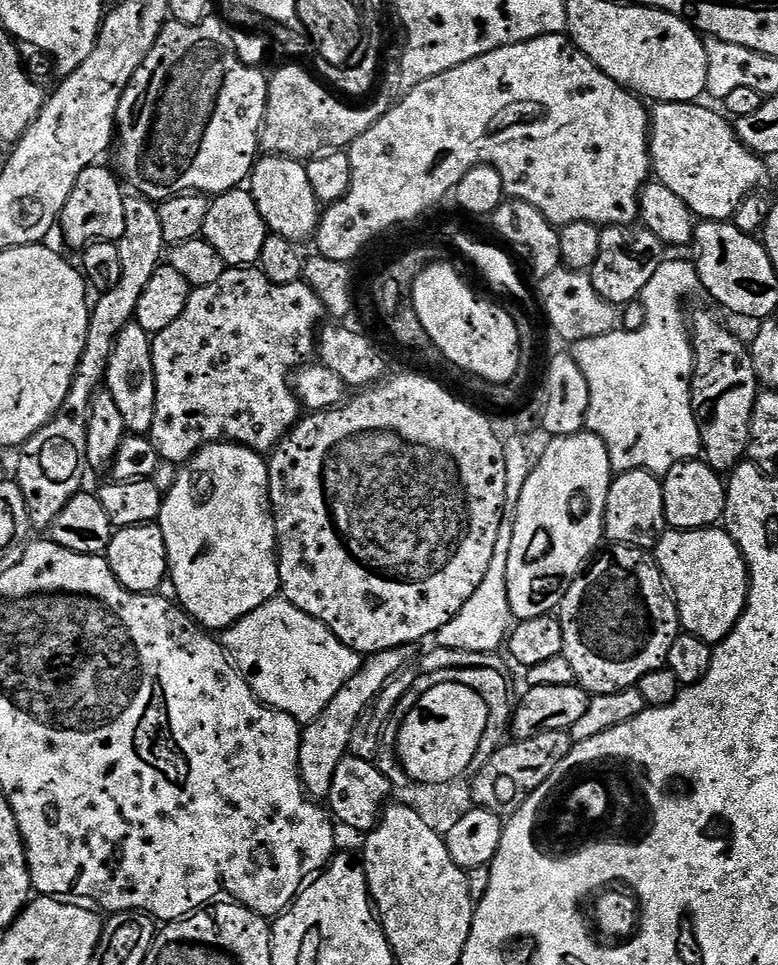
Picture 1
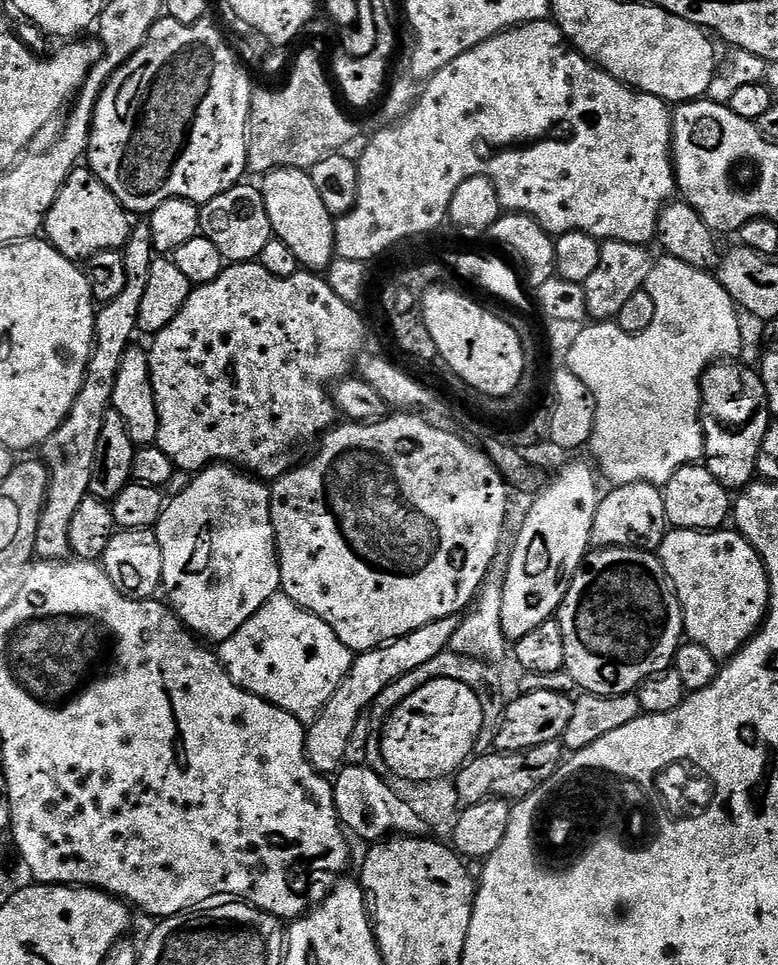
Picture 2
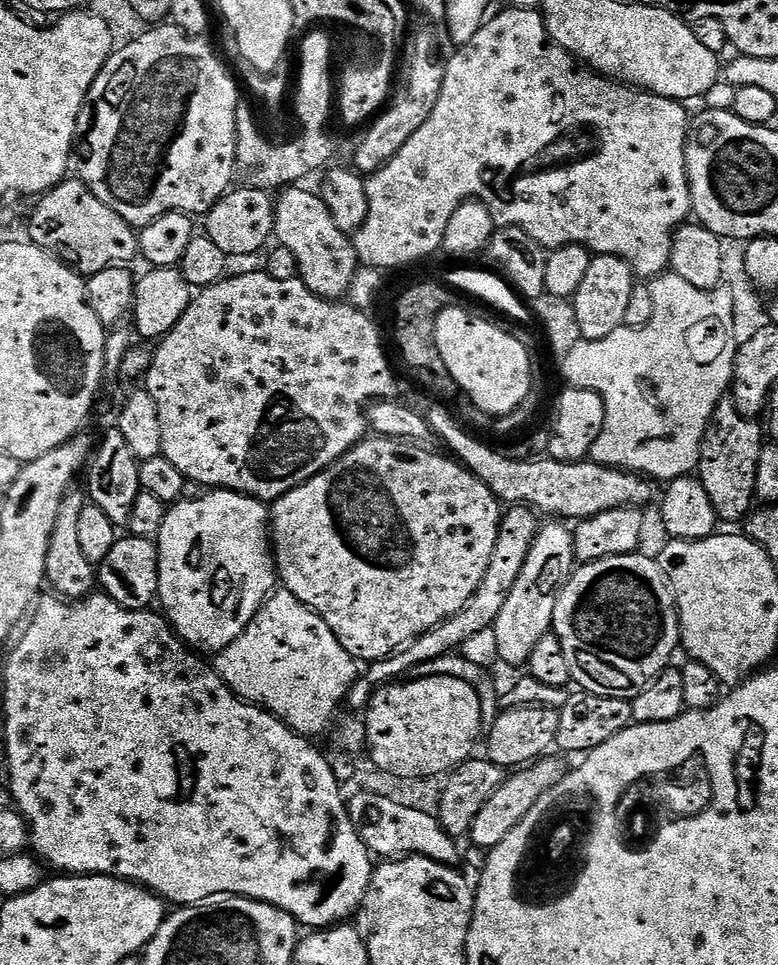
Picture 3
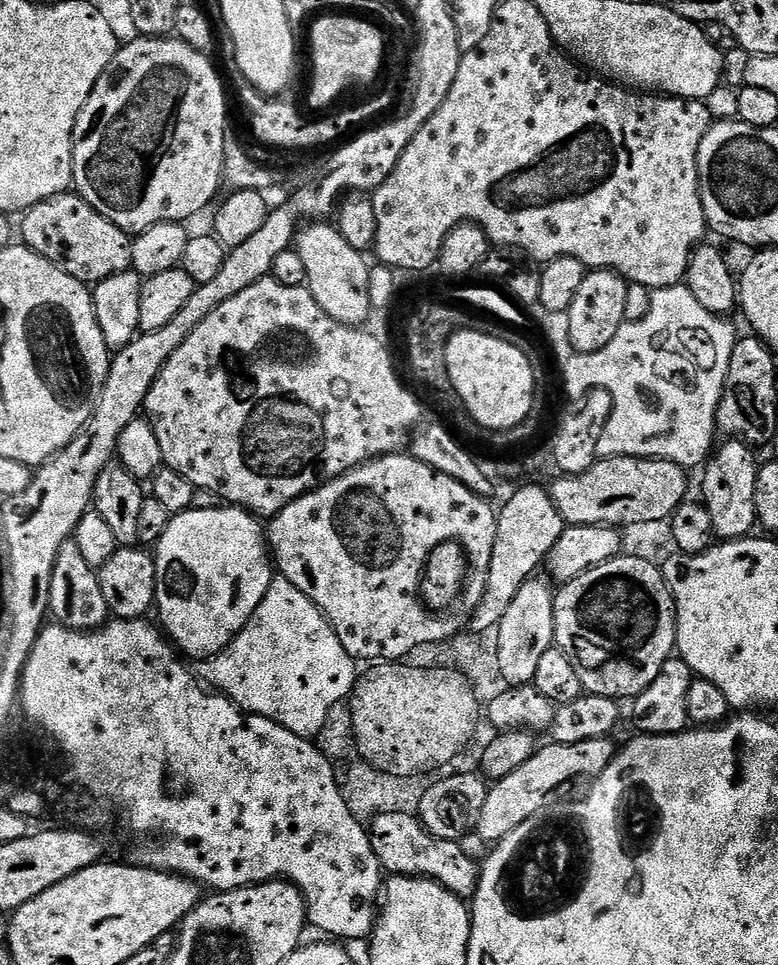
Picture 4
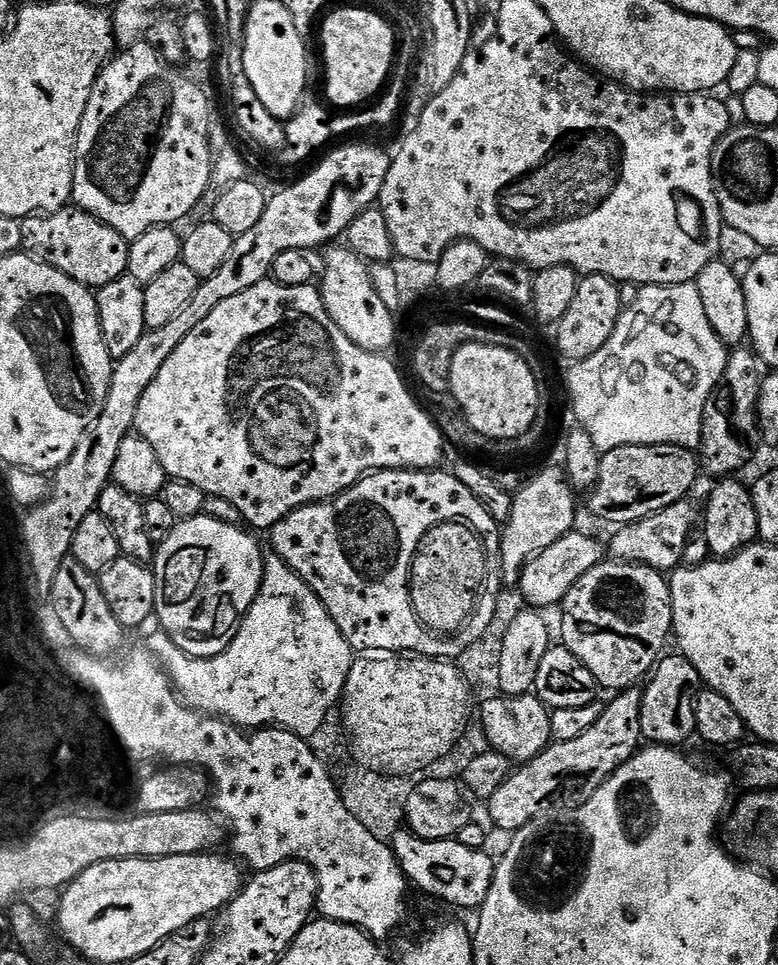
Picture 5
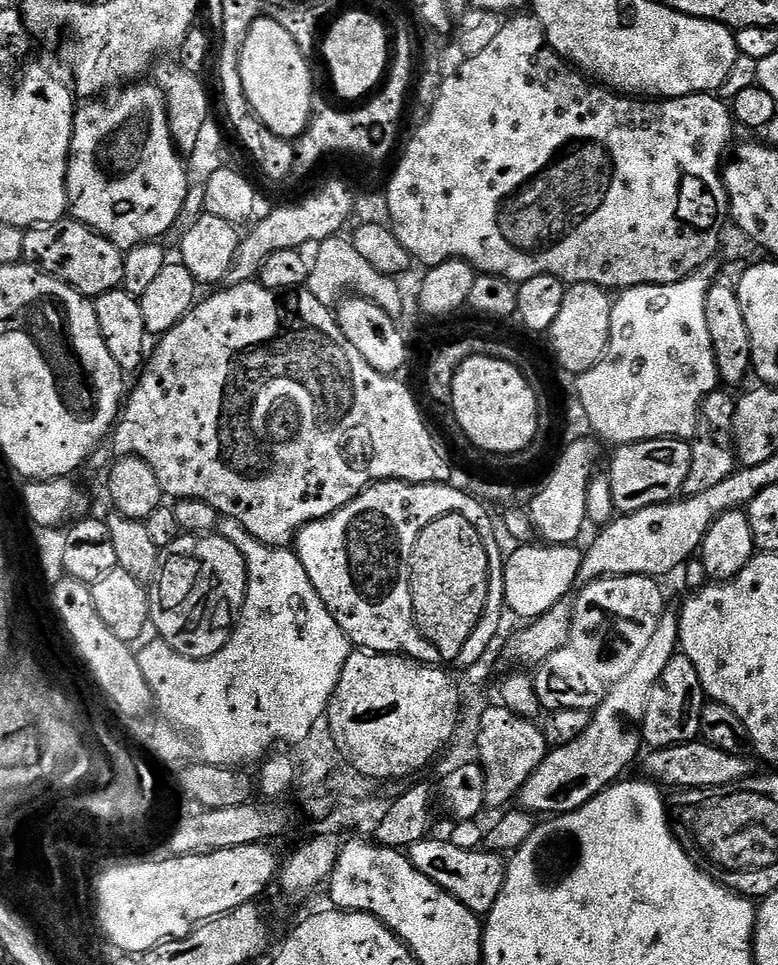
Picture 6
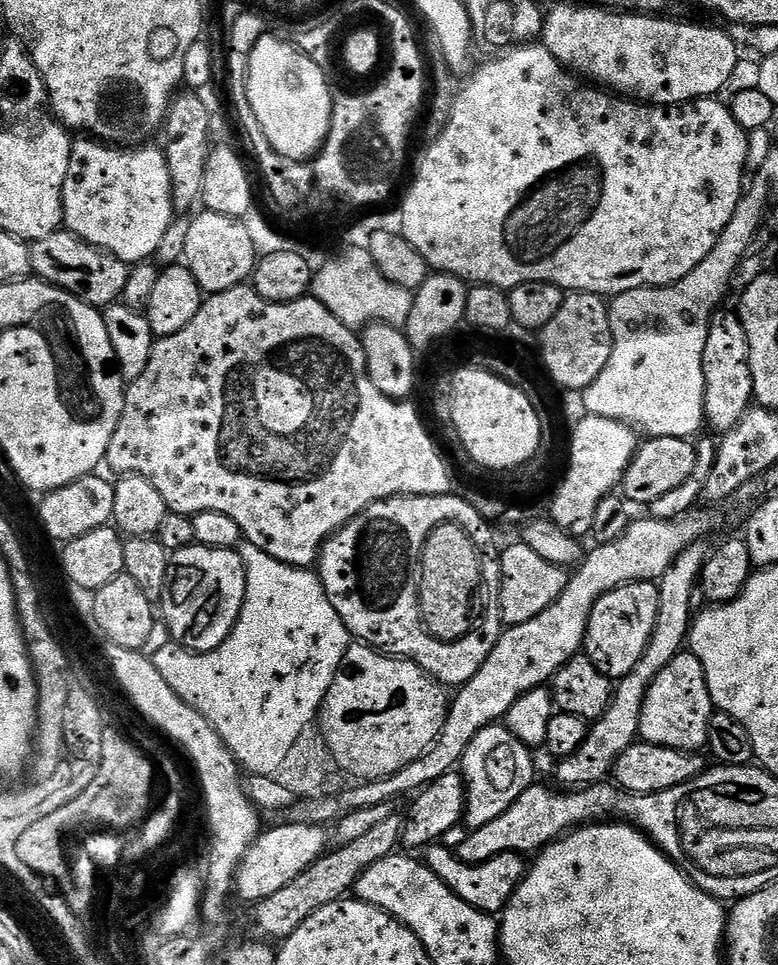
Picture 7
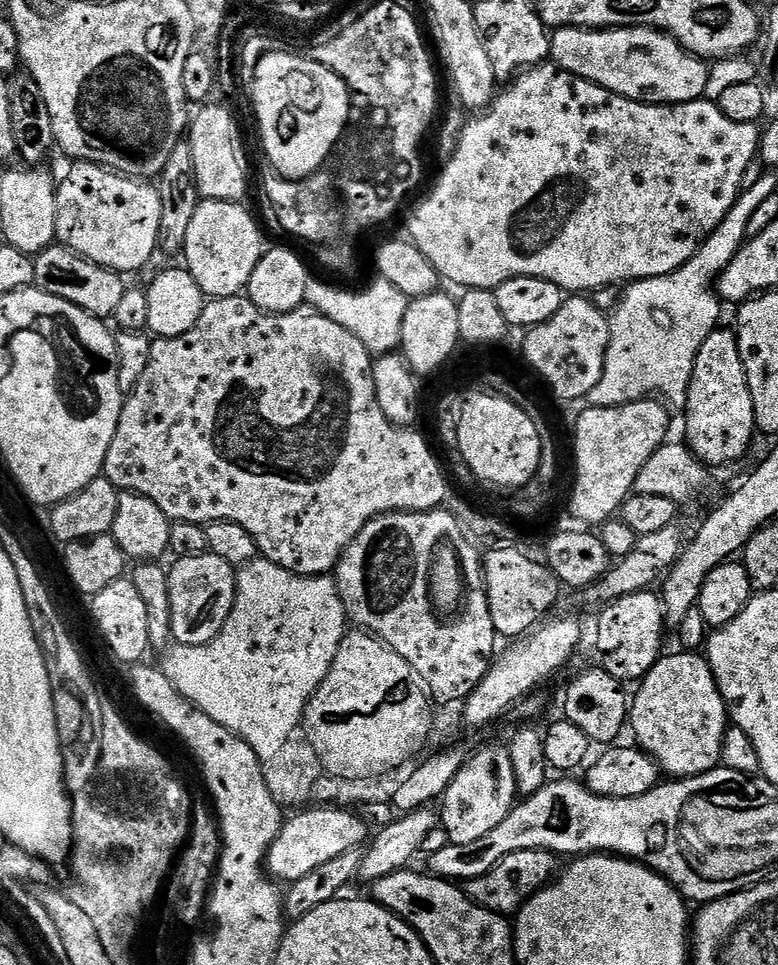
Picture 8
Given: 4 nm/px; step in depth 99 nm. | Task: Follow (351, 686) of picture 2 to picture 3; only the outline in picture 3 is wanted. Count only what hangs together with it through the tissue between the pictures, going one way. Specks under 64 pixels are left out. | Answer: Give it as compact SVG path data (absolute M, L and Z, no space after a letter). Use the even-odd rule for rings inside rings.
M527 506L509 507L507 509L507 511L505 511L503 513L503 515L501 515L501 517L500 517L500 529L498 530L498 542L494 542L494 554L490 554L490 566L486 566L486 578L482 582L482 586L478 586L478 590L470 598L470 602L466 602L466 606L458 614L454 614L453 616L446 617L444 619L444 621L441 624L439 624L438 626L434 626L428 632L423 632L422 635L420 635L420 637L418 637L417 640L413 640L412 643L409 644L407 648L400 649L399 652L395 652L393 656L388 656L385 660L377 660L375 662L369 663L367 665L368 673L366 673L365 676L363 673L363 675L361 675L359 677L359 679L357 679L356 683L353 684L352 689L350 689L350 691L348 692L348 698L346 701L347 707L349 707L349 706L352 707L352 710L367 709L367 707L371 701L373 691L377 686L383 686L386 684L390 684L390 683L399 681L401 678L407 677L409 675L409 673L411 673L413 671L414 668L418 667L418 665L420 665L422 663L426 663L426 662L433 662L434 659L442 658L443 656L447 655L448 653L455 653L458 649L460 649L460 647L462 647L462 645L464 643L466 643L469 640L469 638L471 638L473 636L473 634L479 634L479 632L481 630L486 630L487 628L493 627L493 625L495 625L495 623L496 623L496 619L498 618L498 614L502 614L502 606L506 606L506 598L510 594L510 590L514 586L514 582L518 578L518 574L520 573L520 571L522 570L522 566L526 562L526 554L530 554L530 550L532 549L532 544L536 540L536 534L537 534L537 532L540 531L540 529L542 527L541 521L538 522L538 521L536 521L536 519L538 519L537 513L535 511L533 511L533 509L531 509Z

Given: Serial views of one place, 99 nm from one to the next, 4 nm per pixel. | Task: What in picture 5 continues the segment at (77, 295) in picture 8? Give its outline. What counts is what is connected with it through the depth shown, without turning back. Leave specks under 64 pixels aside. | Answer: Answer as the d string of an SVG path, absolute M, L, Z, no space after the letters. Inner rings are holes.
M69 206L59 208L57 212L26 216L20 221L20 229L20 246L27 255L41 260L46 266L54 266L54 270L66 274L66 278L78 282L83 288L98 290L110 286L110 282L125 279L129 241L89 212Z

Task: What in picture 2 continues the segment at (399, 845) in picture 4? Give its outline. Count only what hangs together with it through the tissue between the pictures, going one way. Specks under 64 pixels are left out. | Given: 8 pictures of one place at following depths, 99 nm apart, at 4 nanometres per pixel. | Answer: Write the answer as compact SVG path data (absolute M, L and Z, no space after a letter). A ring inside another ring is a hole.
M349 763L334 776L332 797L340 815L340 823L353 837L367 842L383 842L397 834L401 836L423 837L429 831L426 822L410 810L398 794L394 794L391 783L373 770L359 763Z

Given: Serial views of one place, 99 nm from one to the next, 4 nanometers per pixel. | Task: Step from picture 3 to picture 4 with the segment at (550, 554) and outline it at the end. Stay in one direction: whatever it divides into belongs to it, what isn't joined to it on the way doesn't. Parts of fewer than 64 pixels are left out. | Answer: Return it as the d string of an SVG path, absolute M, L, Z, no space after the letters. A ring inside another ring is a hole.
M540 579L527 580L522 590L518 590L514 602L510 602L510 610L506 610L506 618L502 618L498 628L498 662L502 665L502 674L509 686L533 683L542 654L554 646L554 588L547 579Z

